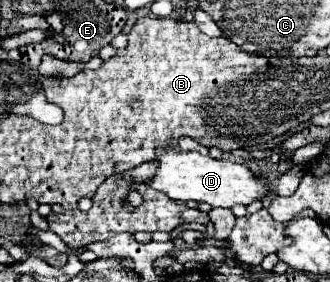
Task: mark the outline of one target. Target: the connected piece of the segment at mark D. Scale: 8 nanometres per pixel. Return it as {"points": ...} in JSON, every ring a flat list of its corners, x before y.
{"points":[[162,148,156,154,156,164,158,164,156,174,150,180,146,180,146,184,180,202,196,200,196,202,208,202,210,206,232,208,234,204,248,206,250,202,268,194,268,182,258,178,244,164,230,160,216,160,210,154,202,156,196,150,184,152,180,148]]}

